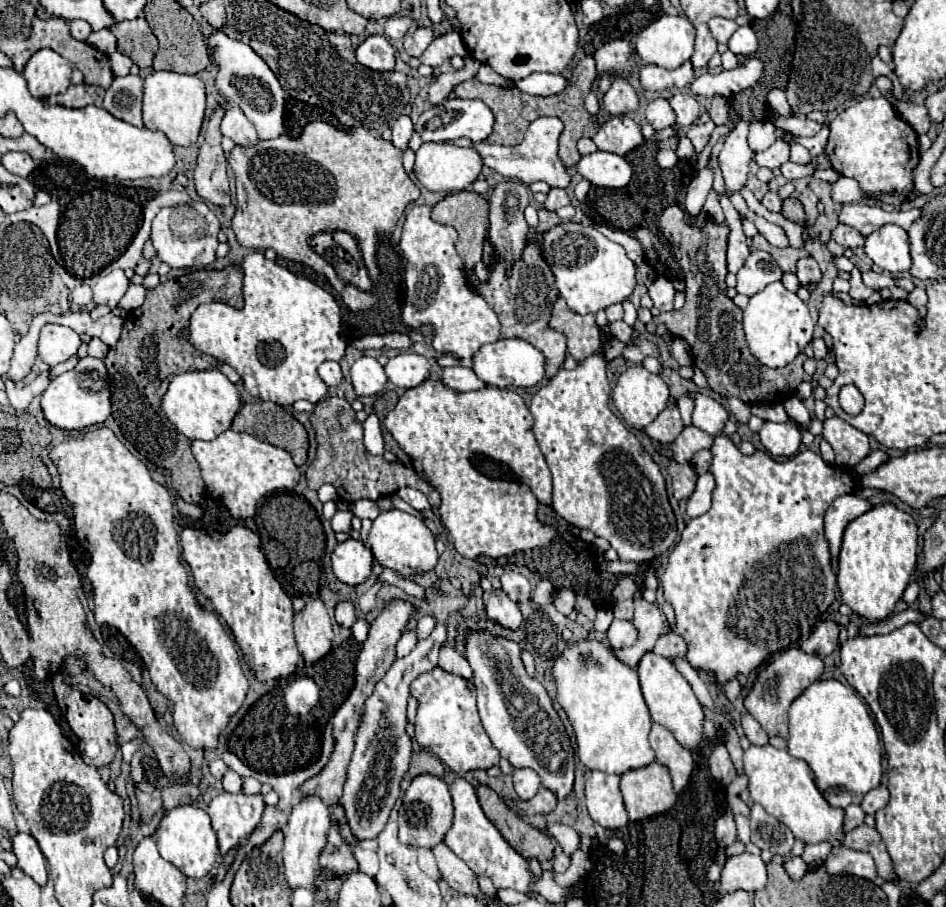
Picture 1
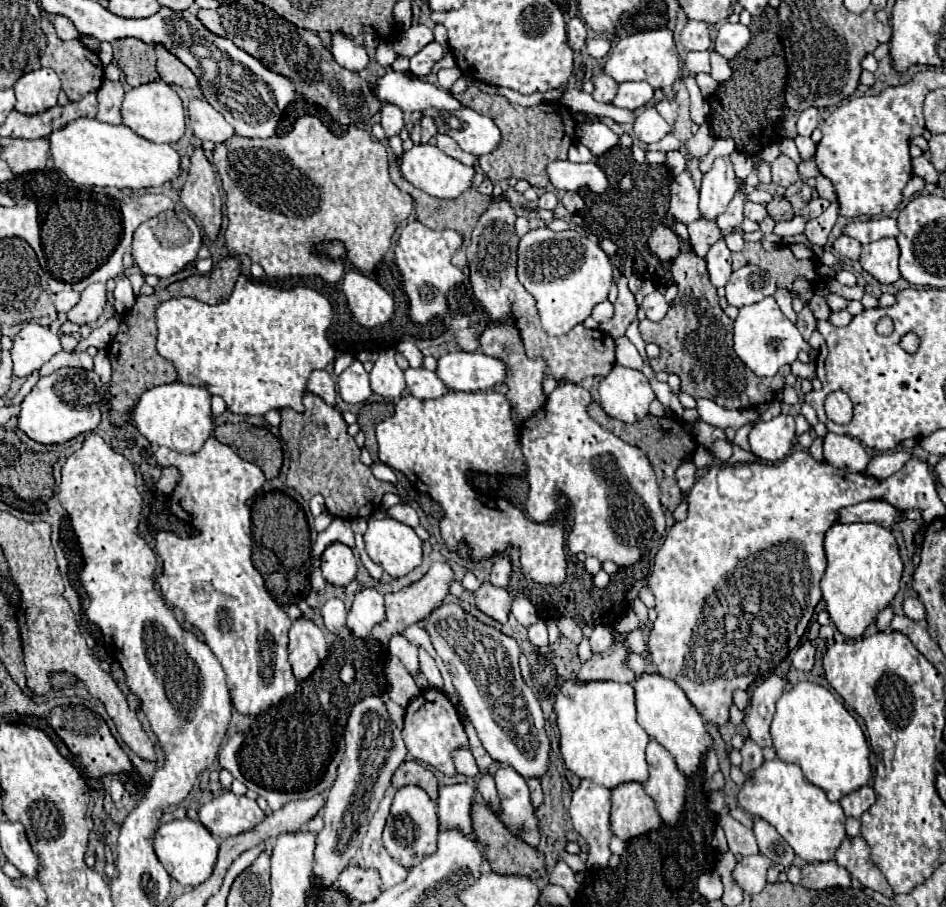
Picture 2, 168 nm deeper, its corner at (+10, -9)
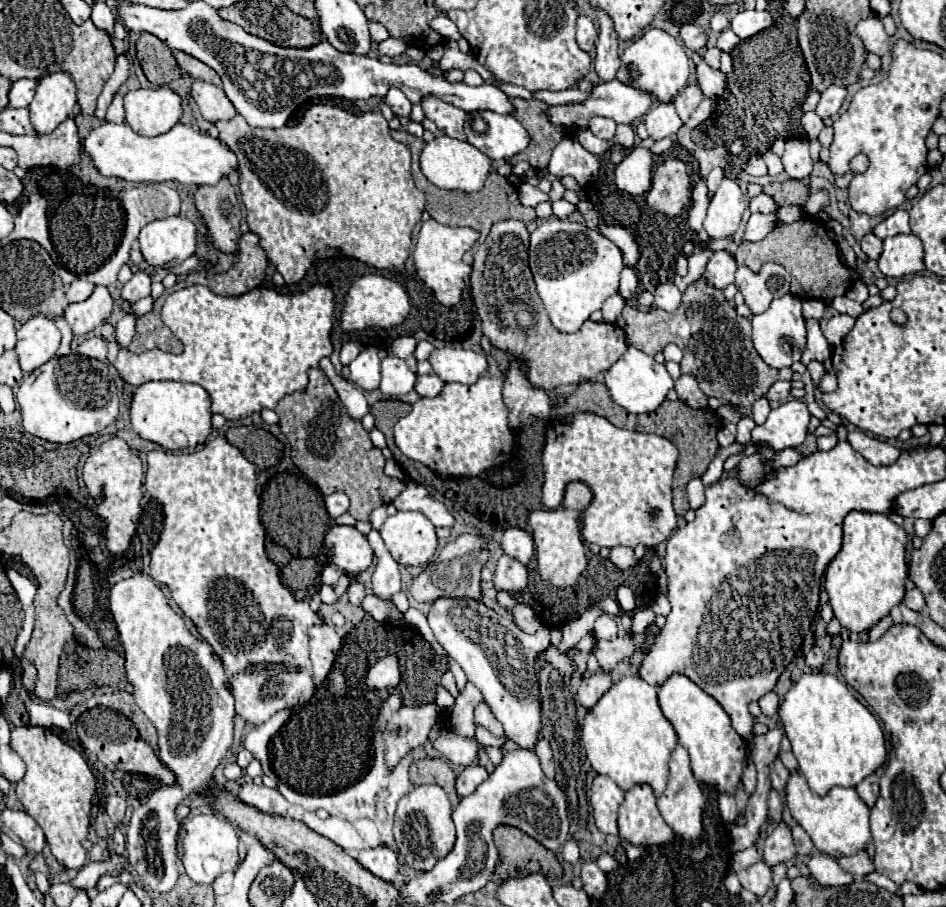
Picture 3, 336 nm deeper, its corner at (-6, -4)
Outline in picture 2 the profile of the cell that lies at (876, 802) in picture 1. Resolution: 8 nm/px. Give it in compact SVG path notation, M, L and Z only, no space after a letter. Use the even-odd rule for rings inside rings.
M862 786L850 794L846 794L842 800L840 800L840 806L844 808L846 816L852 816L852 818L860 818L872 804L874 804L876 796L874 796L874 790L870 786Z

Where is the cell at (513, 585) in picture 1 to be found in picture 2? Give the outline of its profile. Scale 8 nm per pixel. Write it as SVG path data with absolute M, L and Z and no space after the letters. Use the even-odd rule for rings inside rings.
M494 554L492 556L492 570L490 570L490 582L494 586L508 586L508 578L512 572L512 562L508 554Z

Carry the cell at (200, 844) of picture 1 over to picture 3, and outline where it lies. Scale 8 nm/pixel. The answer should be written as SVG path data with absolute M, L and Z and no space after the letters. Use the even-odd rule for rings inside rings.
M198 813L184 819L178 833L178 855L186 867L188 877L194 883L210 885L214 879L230 869L234 869L240 861L238 857L238 835L230 821L218 819L212 813Z

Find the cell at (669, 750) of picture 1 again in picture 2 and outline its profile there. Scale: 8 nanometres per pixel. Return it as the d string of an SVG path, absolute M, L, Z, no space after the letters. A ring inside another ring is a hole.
M650 740L646 760L650 766L650 778L644 784L644 790L654 800L662 822L676 824L684 808L686 776L676 768L670 752L656 740Z

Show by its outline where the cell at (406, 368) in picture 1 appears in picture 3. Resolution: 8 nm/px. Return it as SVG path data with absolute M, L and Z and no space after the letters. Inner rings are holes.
M384 357L382 359L382 381L380 381L380 391L384 395L396 397L410 393L416 383L416 373L410 371L404 359L400 357Z

